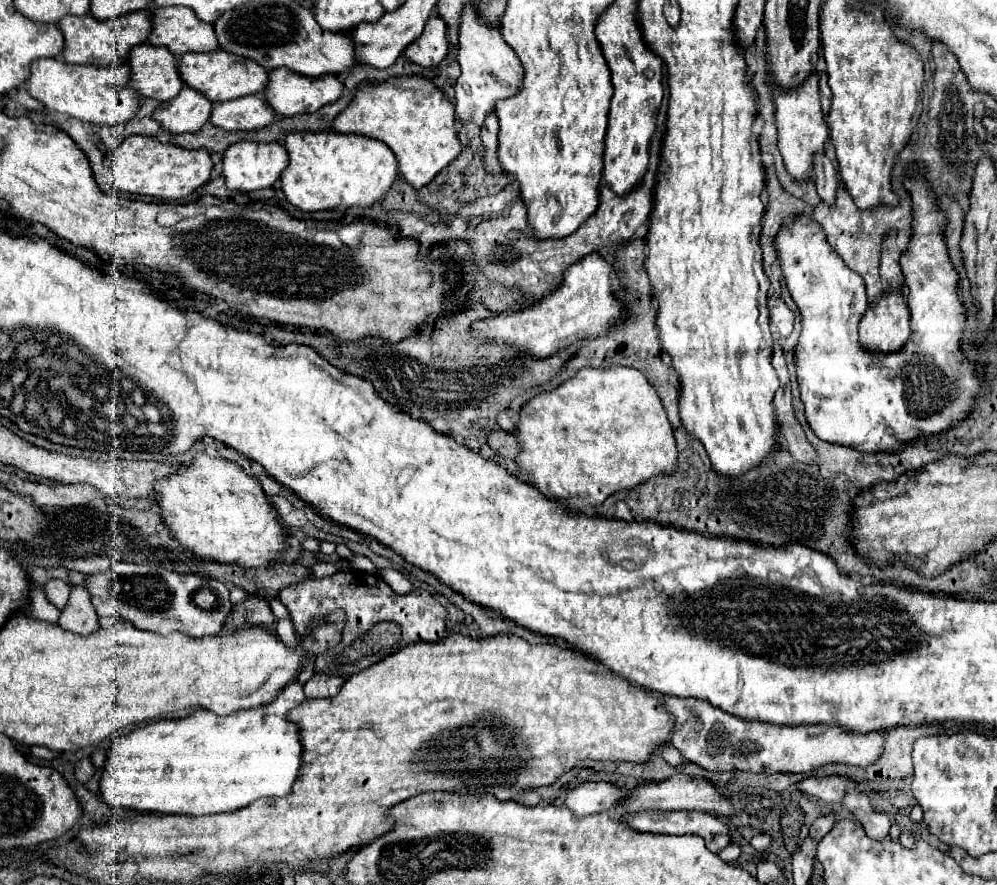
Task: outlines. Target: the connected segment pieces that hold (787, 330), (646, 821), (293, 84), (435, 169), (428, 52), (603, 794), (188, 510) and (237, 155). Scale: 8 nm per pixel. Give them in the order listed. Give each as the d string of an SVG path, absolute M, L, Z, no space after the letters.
M769 298L767 308L769 308L769 318L771 318L773 330L781 338L787 338L791 334L791 330L793 330L793 320L795 320L793 312L787 308L783 298Z
M643 812L643 816L627 816L627 822L637 832L651 834L697 834L705 840L711 852L719 852L731 844L731 834L725 822L703 812Z
M277 68L269 72L269 84L265 88L265 100L267 104L281 116L293 116L293 114L305 114L315 112L317 108L331 104L343 96L343 82L337 76L299 76L297 72L291 72L287 68Z
M403 76L383 84L361 84L355 100L343 110L333 124L339 134L357 134L385 142L397 162L405 182L413 188L423 188L433 178L459 158L461 144L455 132L455 108L429 78Z
M431 16L431 24L427 24L427 32L407 48L405 58L423 66L431 68L441 64L447 58L449 52L449 40L447 40L447 26L439 16Z
M583 782L575 788L569 788L565 806L575 814L575 816L589 816L597 812L611 810L617 802L619 796L627 792L625 788L617 788L609 782Z
M197 454L177 474L155 480L153 498L177 546L203 560L259 568L285 548L285 528L269 506L261 482L225 458Z
M255 142L233 144L223 154L225 184L229 190L237 190L237 192L255 192L255 190L271 188L279 180L287 164L289 164L289 156L281 144L255 144Z

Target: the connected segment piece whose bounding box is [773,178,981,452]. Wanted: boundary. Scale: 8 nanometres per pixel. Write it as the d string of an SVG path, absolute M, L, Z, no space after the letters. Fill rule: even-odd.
M923 180L907 182L907 190L913 196L913 238L907 252L901 258L903 272L909 286L909 310L911 310L911 338L897 354L887 354L883 360L875 360L865 352L857 338L857 326L867 310L867 296L863 278L851 272L835 250L827 244L821 226L805 216L789 216L783 220L773 244L783 268L783 278L793 302L801 312L801 336L795 346L795 366L801 400L805 404L805 416L811 430L825 442L859 448L865 452L899 450L905 442L911 442L925 434L937 434L963 420L973 406L975 396L981 390L979 374L981 366L973 366L959 352L961 332L965 328L965 308L957 296L957 272L947 256L943 242L945 218L935 206L935 196Z

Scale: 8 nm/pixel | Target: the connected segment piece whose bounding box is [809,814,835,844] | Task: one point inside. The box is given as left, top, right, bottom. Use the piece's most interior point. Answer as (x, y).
(821, 826)

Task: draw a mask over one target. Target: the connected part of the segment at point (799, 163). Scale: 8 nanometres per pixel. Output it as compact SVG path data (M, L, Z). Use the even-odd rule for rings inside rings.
M817 74L799 88L799 92L785 92L783 96L773 96L777 112L777 132L779 132L779 152L783 156L787 174L797 182L803 184L807 180L813 180L813 158L825 152L825 142L829 138L829 128L823 118L821 106L819 106L819 84Z

